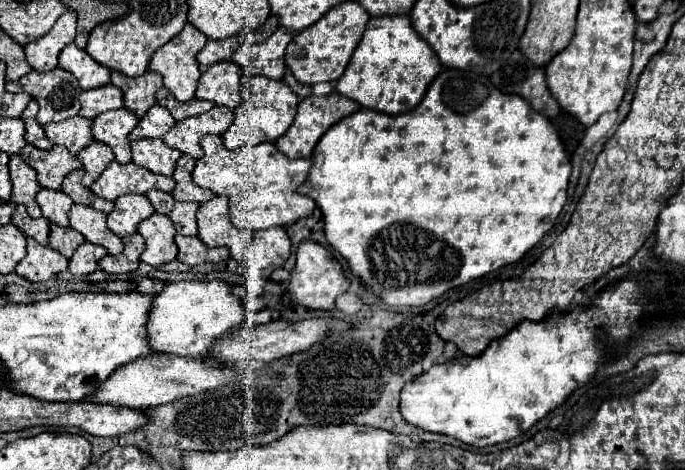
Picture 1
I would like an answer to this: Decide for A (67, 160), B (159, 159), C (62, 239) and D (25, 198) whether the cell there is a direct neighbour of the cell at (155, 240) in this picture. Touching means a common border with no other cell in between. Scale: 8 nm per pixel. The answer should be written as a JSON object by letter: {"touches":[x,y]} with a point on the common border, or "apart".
{"A":"apart","B":"apart","C":"apart","D":"apart"}

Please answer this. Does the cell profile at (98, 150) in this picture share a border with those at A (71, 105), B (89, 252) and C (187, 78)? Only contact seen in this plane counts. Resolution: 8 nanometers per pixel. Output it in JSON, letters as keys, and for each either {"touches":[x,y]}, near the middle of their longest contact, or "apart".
{"A":"apart","B":"apart","C":"apart"}

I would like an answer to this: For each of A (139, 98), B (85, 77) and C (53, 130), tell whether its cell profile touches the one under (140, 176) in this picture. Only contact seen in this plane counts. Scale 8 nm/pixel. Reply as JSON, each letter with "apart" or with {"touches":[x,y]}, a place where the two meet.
{"A":"apart","B":"apart","C":"apart"}

